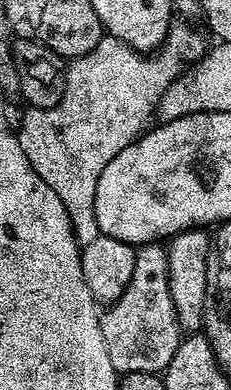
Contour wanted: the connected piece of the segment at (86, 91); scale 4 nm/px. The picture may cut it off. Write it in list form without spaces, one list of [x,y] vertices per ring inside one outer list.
[[[178,19],[170,26],[165,41],[149,55],[143,55],[128,47],[120,39],[103,35],[86,55],[73,58],[66,65],[66,86],[60,103],[47,109],[27,108],[22,117],[22,126],[16,129],[20,151],[28,155],[28,163],[52,191],[64,203],[64,211],[68,211],[68,219],[74,228],[79,246],[92,243],[92,239],[100,236],[96,227],[96,182],[100,179],[100,171],[108,167],[106,161],[64,161],[66,149],[106,149],[106,81],[122,79],[122,69],[126,63],[136,67],[148,67],[148,97],[160,98],[164,91],[190,68],[195,61],[205,54],[208,45],[193,29],[193,24]]]

